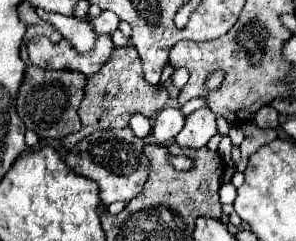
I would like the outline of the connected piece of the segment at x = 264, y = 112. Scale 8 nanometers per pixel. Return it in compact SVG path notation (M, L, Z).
M264 105L256 113L256 125L262 129L266 129L266 127L276 129L278 127L278 111L274 111L274 107L270 107L270 105Z

